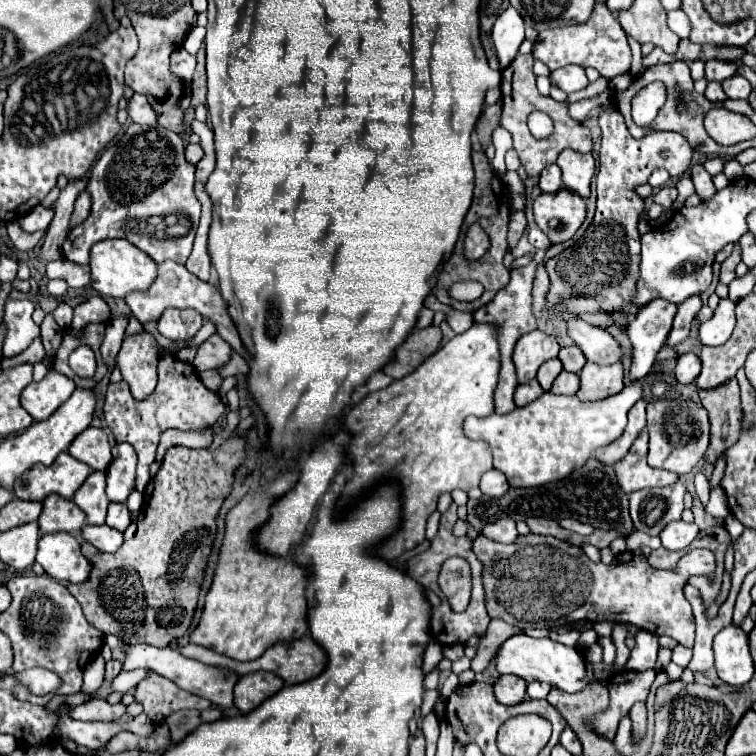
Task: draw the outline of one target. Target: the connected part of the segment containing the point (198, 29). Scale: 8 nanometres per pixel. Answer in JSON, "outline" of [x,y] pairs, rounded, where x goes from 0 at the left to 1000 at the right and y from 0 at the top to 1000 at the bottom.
{"outline":[[[257,34],[257,37],[251,40],[246,56],[243,56],[243,63],[246,63],[251,71],[259,74],[259,69],[262,69],[262,63],[265,63],[270,48],[272,48],[272,37],[267,37],[267,34]]]}

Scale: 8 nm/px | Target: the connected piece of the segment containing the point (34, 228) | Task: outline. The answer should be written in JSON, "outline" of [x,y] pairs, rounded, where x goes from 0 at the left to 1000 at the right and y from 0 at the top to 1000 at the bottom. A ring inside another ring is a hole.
{"outline":[[[48,272],[45,278],[40,278],[26,294],[26,299],[34,307],[50,307],[50,304],[61,304],[66,299],[71,288],[71,275],[58,275],[58,272]]]}

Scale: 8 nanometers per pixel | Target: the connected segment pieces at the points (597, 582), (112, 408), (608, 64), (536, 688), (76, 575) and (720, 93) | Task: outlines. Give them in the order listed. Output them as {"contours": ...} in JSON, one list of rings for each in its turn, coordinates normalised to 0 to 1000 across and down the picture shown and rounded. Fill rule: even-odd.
{"contours":[[[[714,706],[688,709],[672,722],[632,709],[627,730],[640,743],[643,807],[648,817],[667,820],[688,833],[743,828],[767,820],[836,823],[868,841],[881,839],[907,857],[918,852],[918,815],[902,778],[913,762],[944,762],[947,757],[947,741],[939,728],[905,733],[894,754],[862,751],[852,733],[831,728],[802,749],[783,743],[767,722]]],[[[246,452],[228,455],[220,463],[222,468],[217,468],[212,474],[209,511],[193,529],[188,529],[188,532],[177,529],[169,516],[169,508],[164,503],[143,511],[143,521],[140,521],[140,532],[138,532],[138,553],[140,553],[143,566],[151,574],[153,585],[175,587],[183,601],[183,619],[180,619],[180,648],[183,651],[190,651],[193,640],[198,638],[198,614],[204,611],[209,579],[217,569],[222,569],[222,566],[272,569],[272,566],[283,563],[299,542],[291,524],[286,519],[275,516],[265,505],[262,492],[254,487],[254,481],[241,481],[233,474],[233,466],[243,458],[246,458]]],[[[788,5],[775,32],[757,32],[757,34],[743,34],[743,37],[714,42],[704,71],[706,77],[717,79],[728,93],[738,93],[749,85],[765,85],[772,90],[783,87],[802,106],[810,106],[817,98],[831,98],[833,85],[836,85],[836,66],[831,61],[828,45],[823,34],[817,32],[815,21],[799,5]]],[[[712,902],[698,905],[698,921],[701,923],[722,923],[728,913],[730,913],[728,905],[712,905]]],[[[90,704],[58,706],[50,717],[48,743],[79,770],[106,770],[119,759],[119,743],[108,735],[106,717]]],[[[937,108],[934,130],[937,130],[939,135],[955,135],[955,132],[960,132],[960,124],[958,124],[958,119],[955,119],[955,111],[952,111],[952,108]]]]}

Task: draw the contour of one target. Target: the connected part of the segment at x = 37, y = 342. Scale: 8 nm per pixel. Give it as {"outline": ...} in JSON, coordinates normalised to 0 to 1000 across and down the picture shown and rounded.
{"outline":[[[49,446],[28,468],[16,472],[16,475],[4,472],[1,476],[1,485],[3,488],[12,488],[32,480],[45,481],[54,479],[58,474],[63,474],[63,479],[66,479],[66,483],[70,484],[70,474],[63,472],[54,447]]]}

